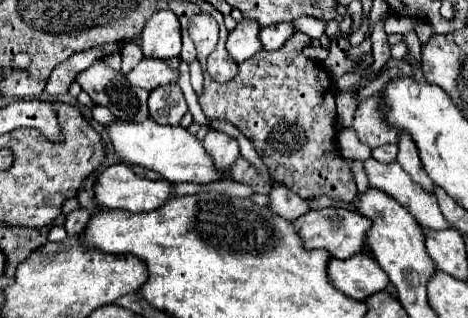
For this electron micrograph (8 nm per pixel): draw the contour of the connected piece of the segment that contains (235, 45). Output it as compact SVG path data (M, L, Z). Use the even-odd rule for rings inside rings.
M241 20L237 24L237 28L229 34L227 38L227 54L233 62L243 62L247 58L251 58L255 52L261 50L259 46L259 24L251 22L251 20Z

